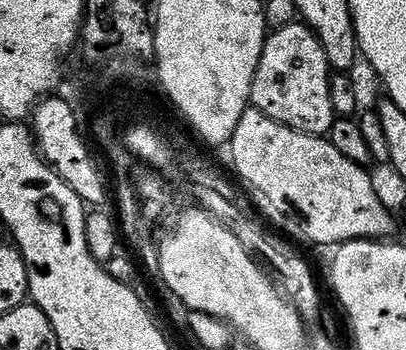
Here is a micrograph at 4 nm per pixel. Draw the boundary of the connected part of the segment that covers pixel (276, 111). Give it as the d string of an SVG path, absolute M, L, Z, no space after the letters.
M301 20L288 22L283 24L283 28L266 33L265 43L259 52L259 64L255 64L255 76L251 76L249 106L287 128L295 128L304 134L328 135L335 117L329 88L330 75L327 56L315 32Z

